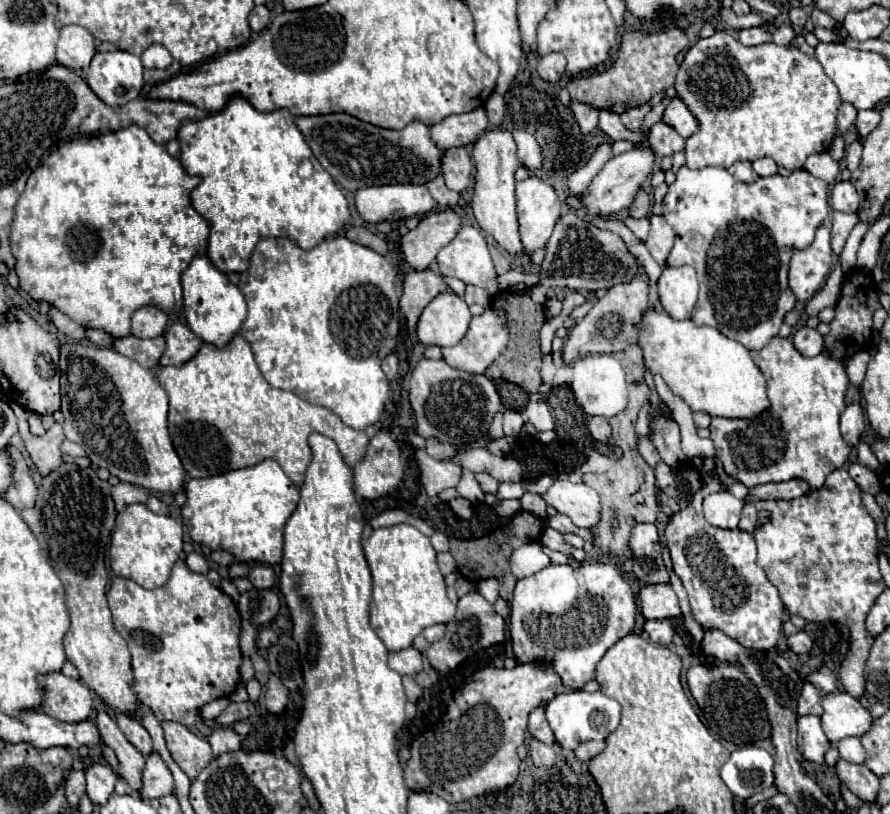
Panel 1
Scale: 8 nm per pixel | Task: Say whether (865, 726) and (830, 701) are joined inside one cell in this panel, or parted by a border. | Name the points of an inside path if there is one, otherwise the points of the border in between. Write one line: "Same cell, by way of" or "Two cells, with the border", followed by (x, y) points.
Same cell, by way of (840, 717)

